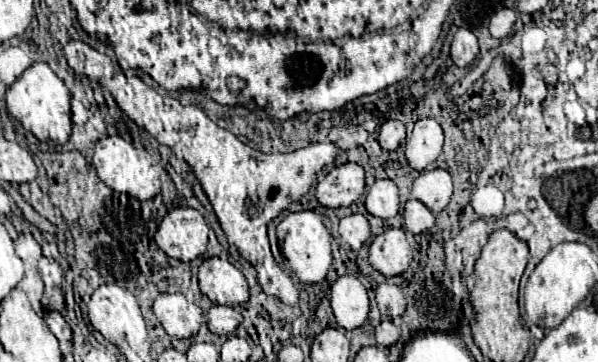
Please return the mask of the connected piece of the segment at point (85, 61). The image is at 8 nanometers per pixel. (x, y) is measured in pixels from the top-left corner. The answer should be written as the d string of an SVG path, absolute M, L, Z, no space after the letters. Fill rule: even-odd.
M70 40L64 46L64 56L75 73L96 80L114 96L116 104L130 120L134 120L160 144L166 144L178 158L184 158L190 164L218 216L228 244L234 244L242 258L246 258L256 268L262 290L266 294L278 296L284 304L298 304L298 290L294 288L290 276L284 274L276 264L270 252L266 224L310 190L318 172L326 164L334 162L338 148L332 142L326 142L310 144L288 154L264 154L242 144L232 132L212 122L198 106L182 106L176 98L170 96L162 98L138 76L126 78L106 54L100 54L84 42Z

